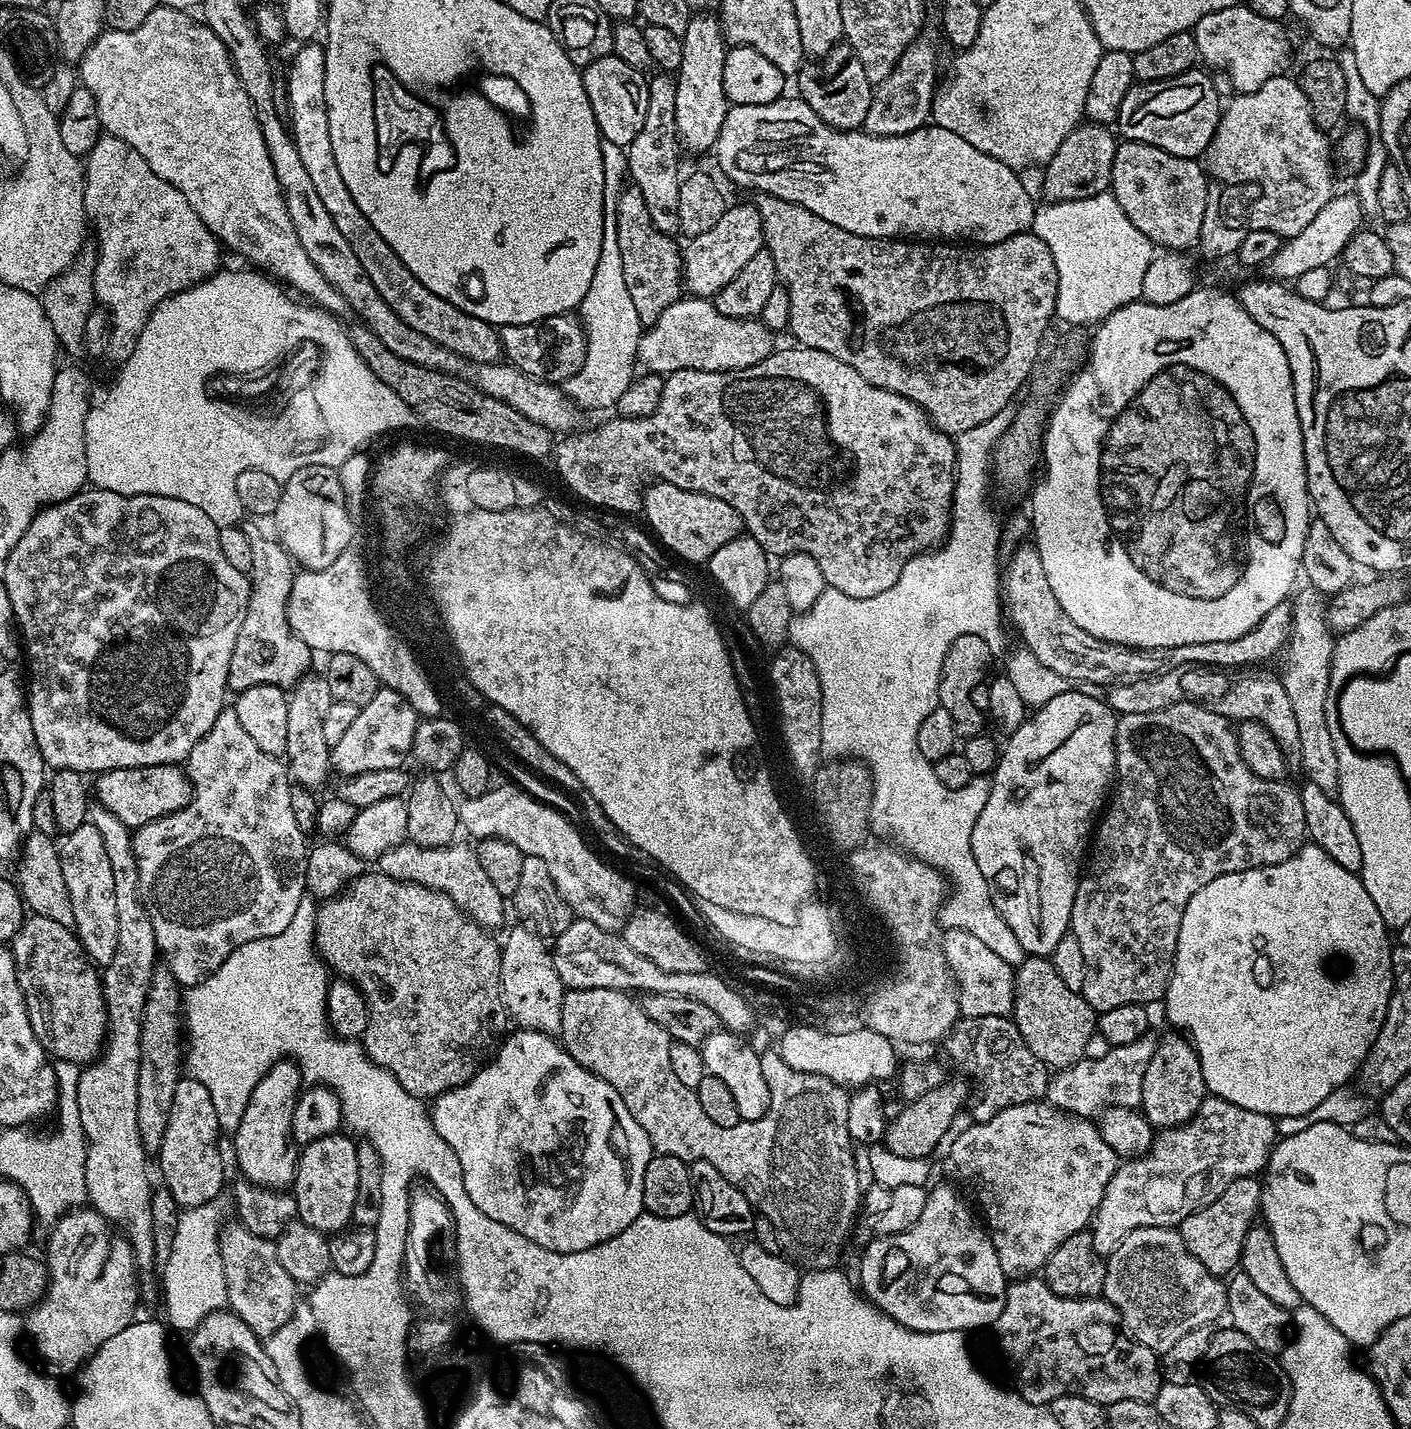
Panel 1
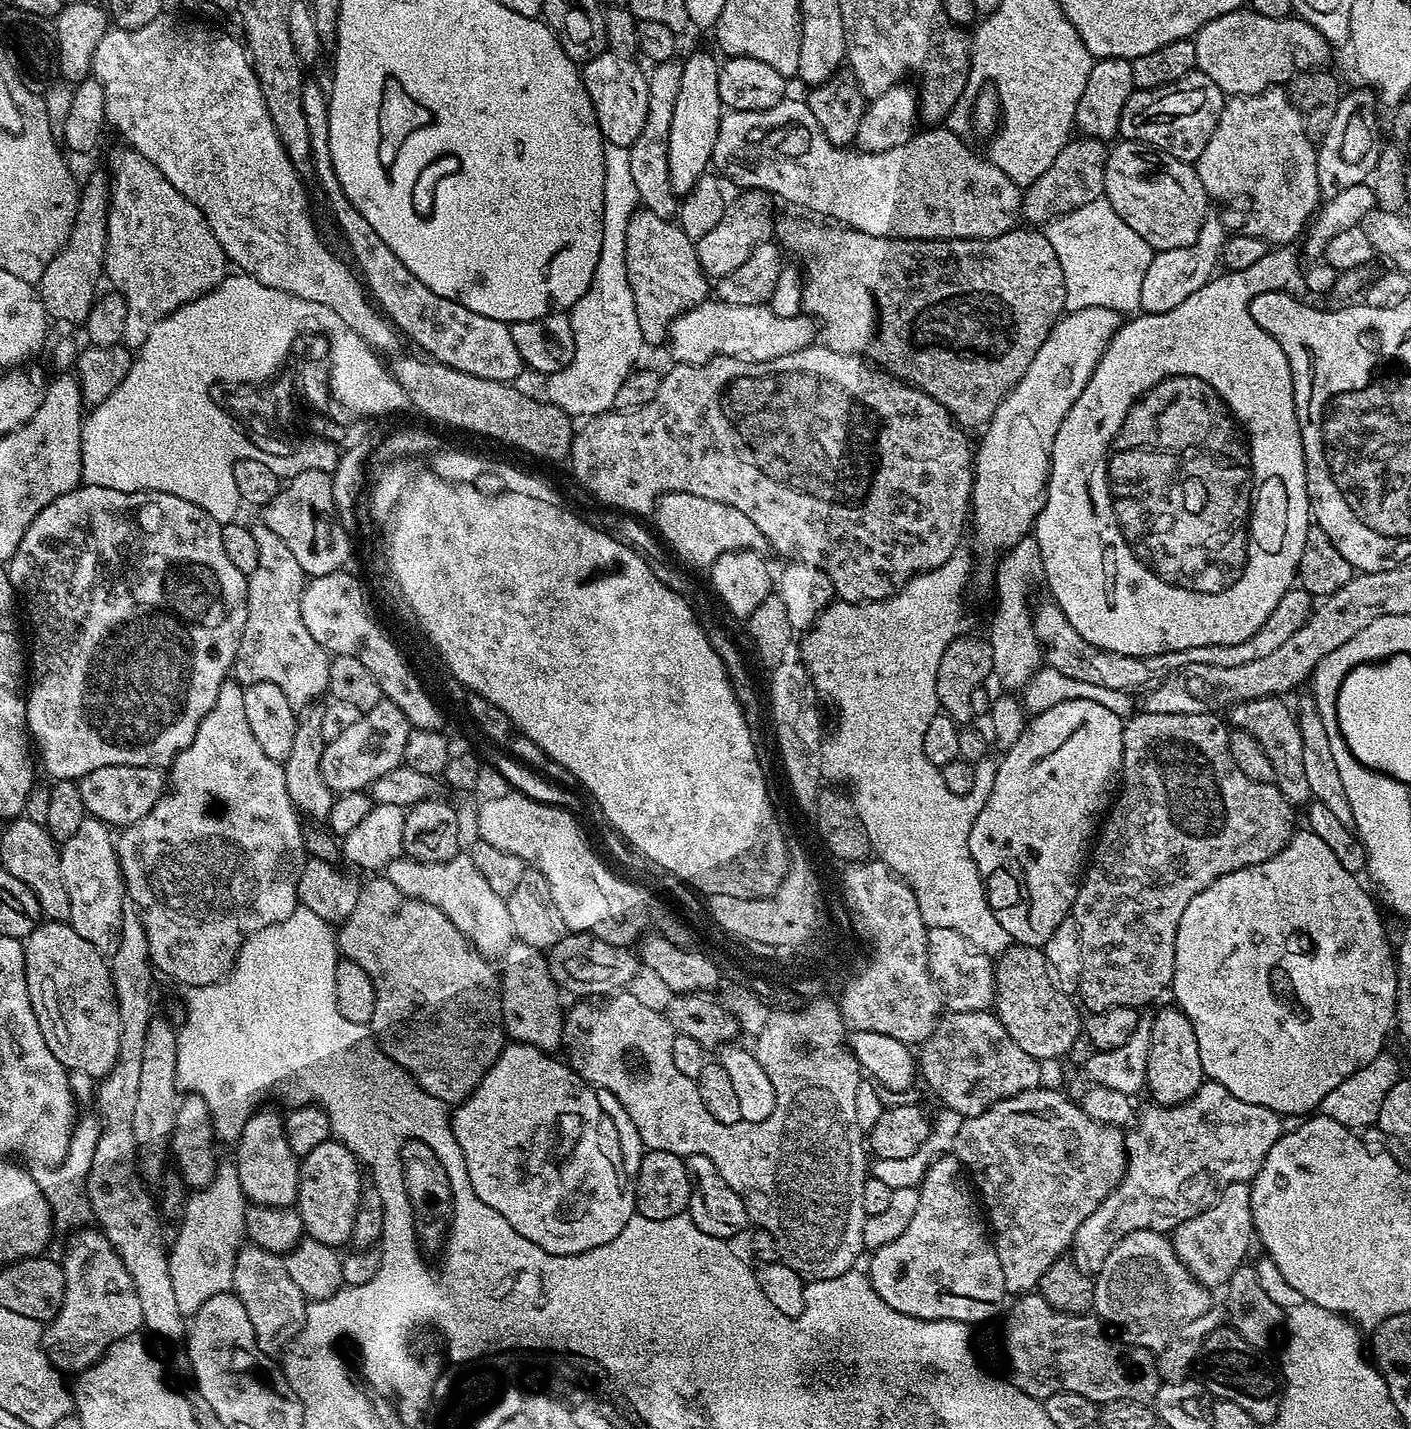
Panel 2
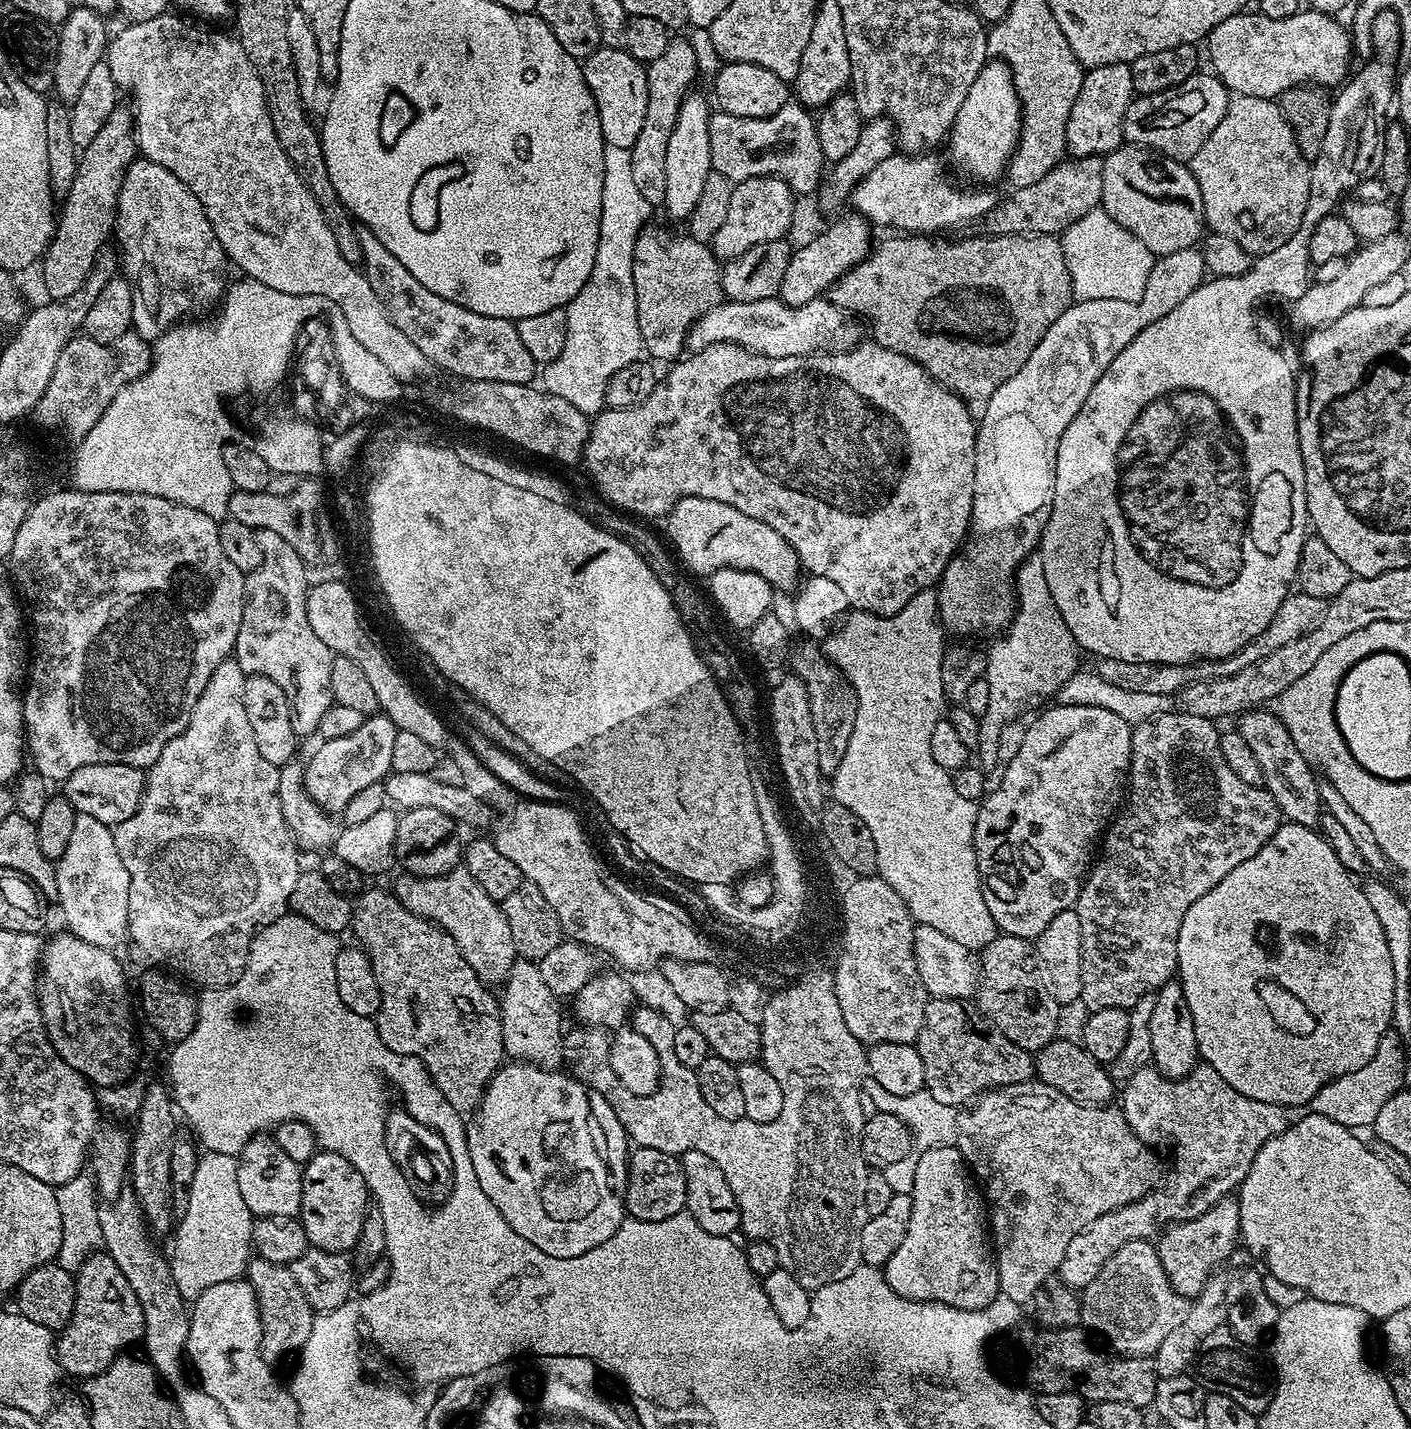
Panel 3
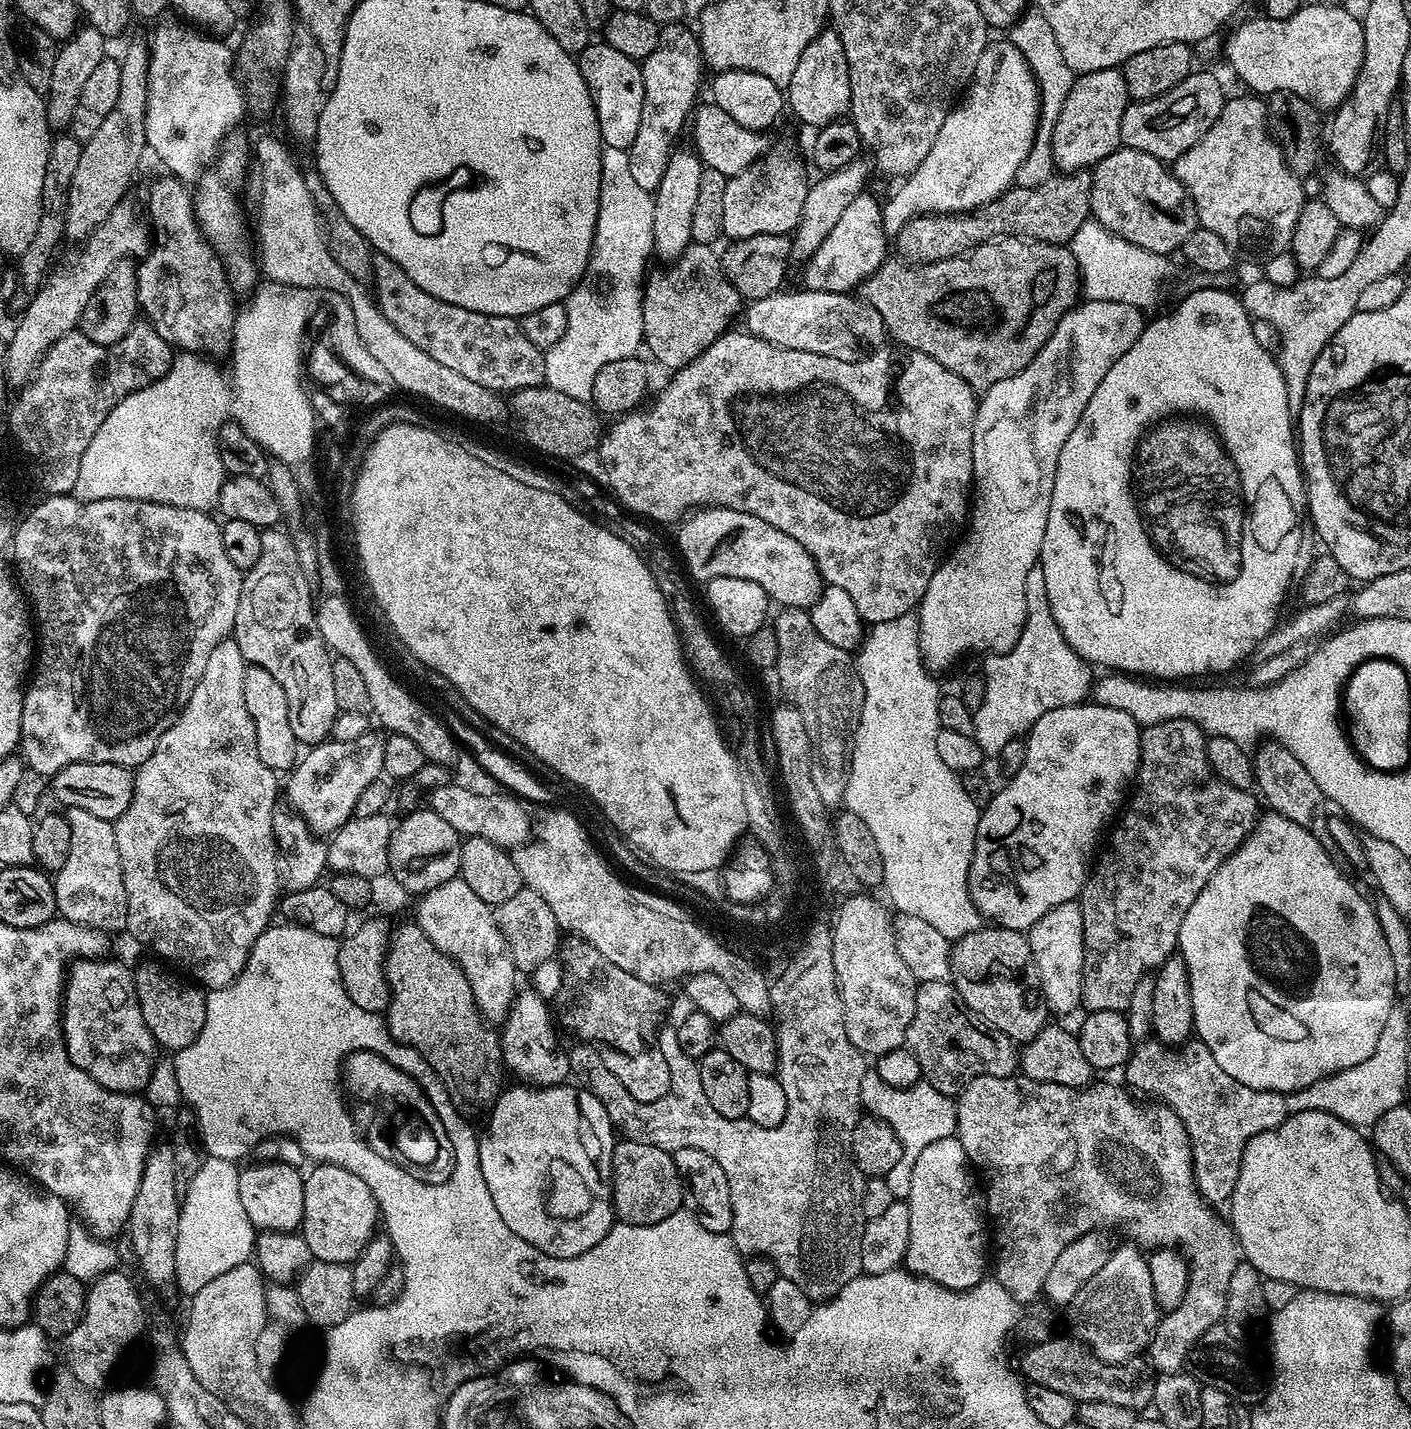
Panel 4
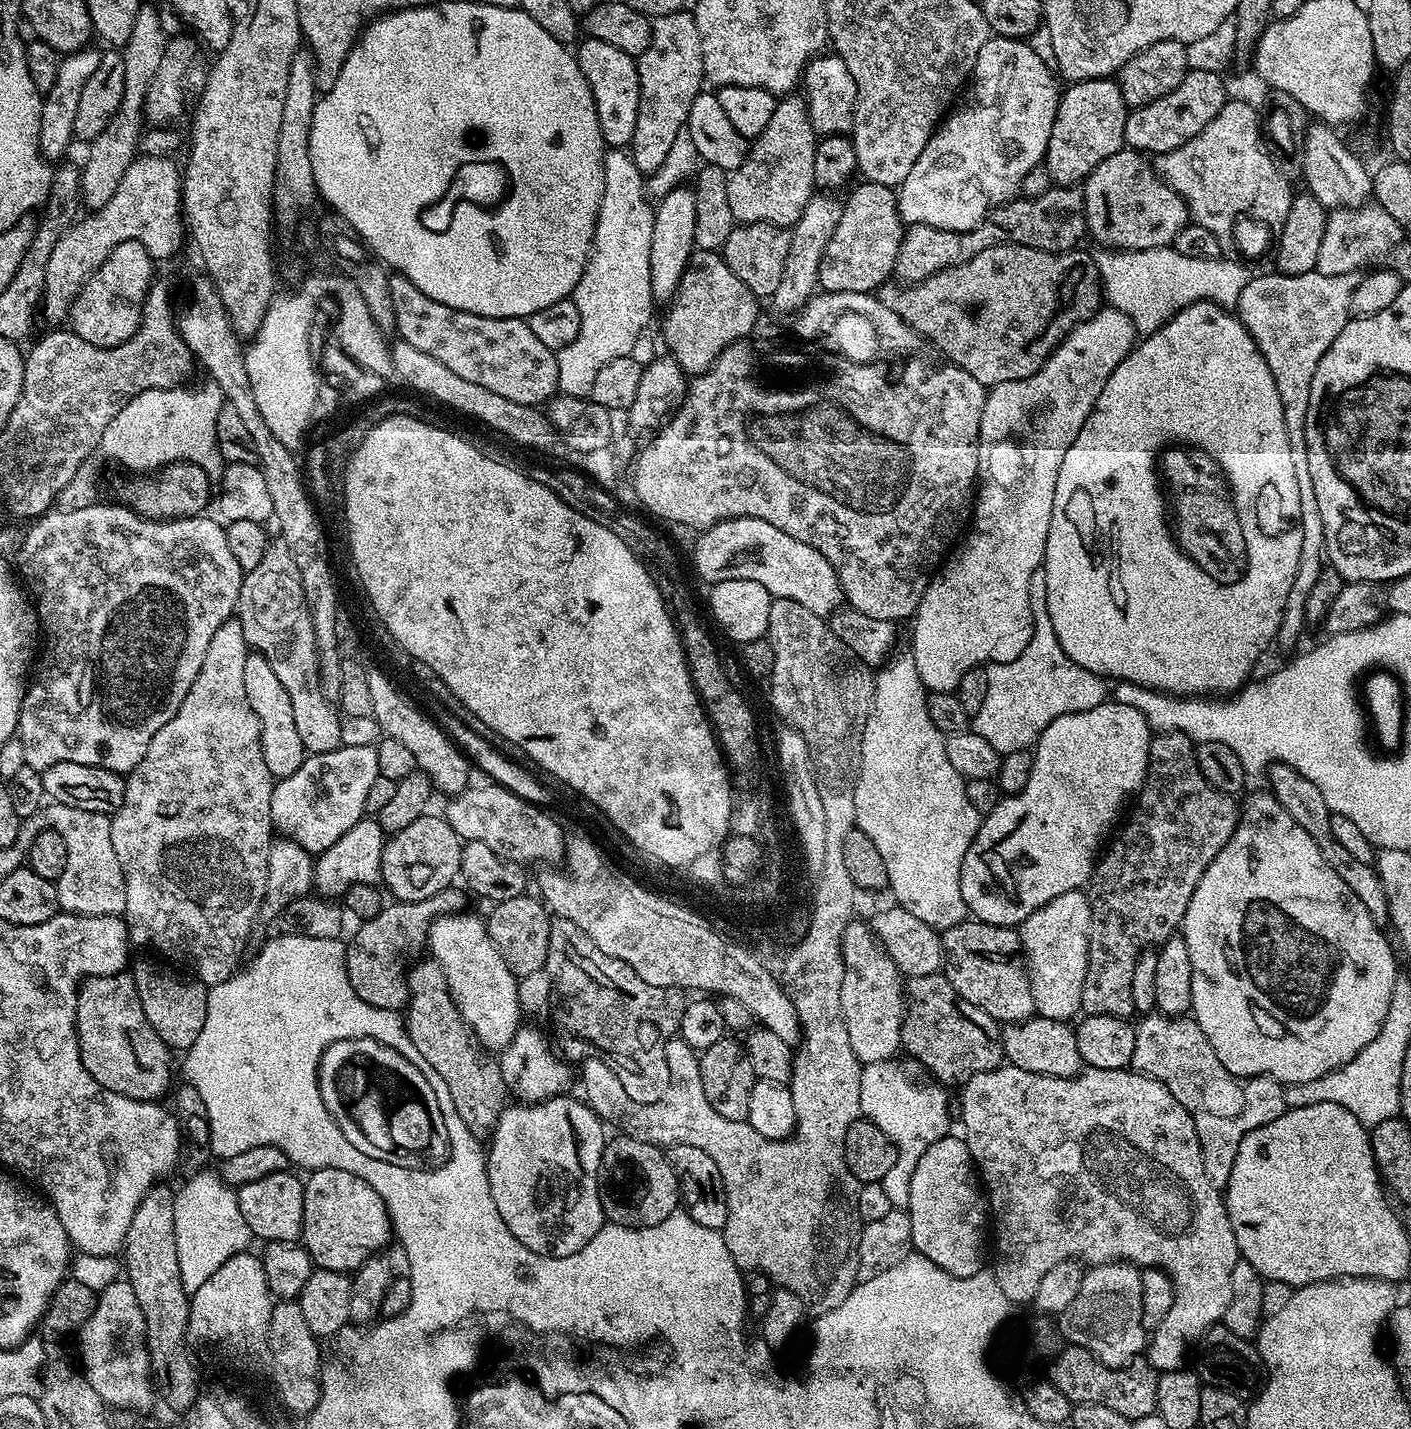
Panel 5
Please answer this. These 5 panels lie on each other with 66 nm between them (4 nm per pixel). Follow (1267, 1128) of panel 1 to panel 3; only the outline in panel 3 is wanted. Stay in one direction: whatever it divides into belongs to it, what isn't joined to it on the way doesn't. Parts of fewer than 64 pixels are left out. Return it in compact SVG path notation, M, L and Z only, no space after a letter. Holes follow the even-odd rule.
M1203 1062L1197 1063L1190 1075L1180 1079L1164 1076L1155 1066L1145 1066L1127 1077L1125 1084L1128 1085L1122 1088L1118 1096L1124 1117L1136 1131L1139 1140L1153 1142L1159 1136L1169 1136L1172 1139L1172 1144L1176 1147L1176 1181L1169 1186L1168 1192L1153 1190L1141 1200L1110 1210L1102 1214L1102 1218L1094 1218L1090 1226L1070 1238L1070 1246L1066 1246L1066 1254L1062 1254L1062 1262L1058 1265L1058 1278L1073 1290L1090 1286L1090 1282L1098 1278L1098 1270L1102 1270L1102 1266L1106 1266L1116 1251L1126 1246L1126 1242L1155 1237L1161 1226L1206 1214L1206 1210L1214 1207L1222 1197L1233 1195L1246 1174L1250 1174L1250 1166L1254 1166L1258 1150L1262 1150L1270 1138L1286 1131L1290 1123L1289 1109L1280 1104L1258 1102L1258 1098L1246 1098L1246 1094L1238 1094L1238 1090L1234 1090L1234 1086L1230 1086L1230 1082L1226 1082L1218 1070Z

